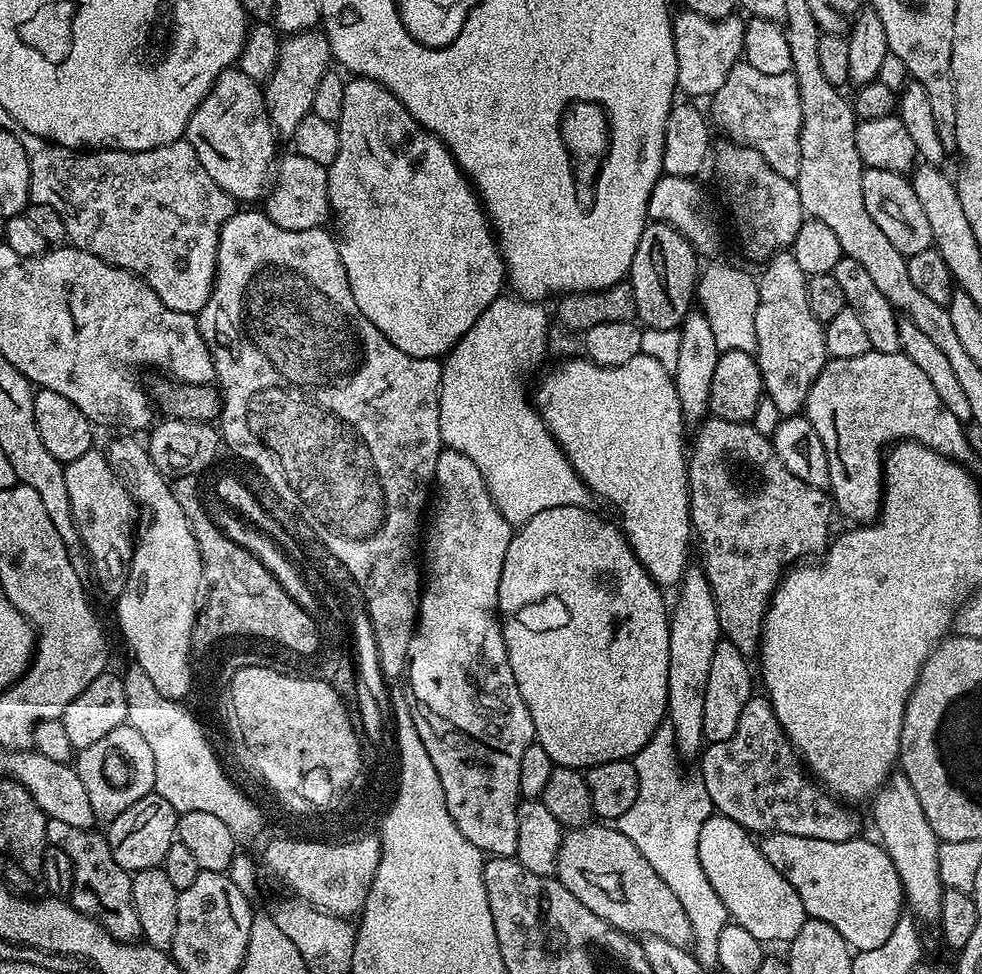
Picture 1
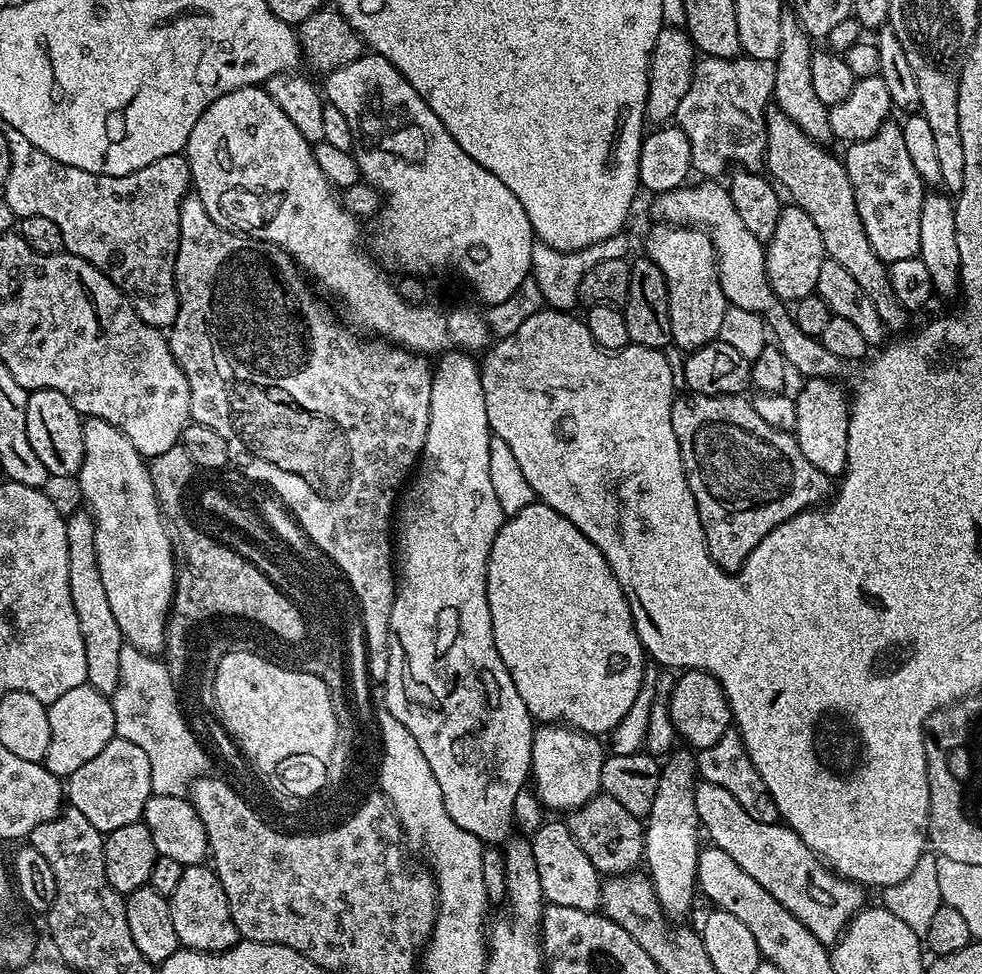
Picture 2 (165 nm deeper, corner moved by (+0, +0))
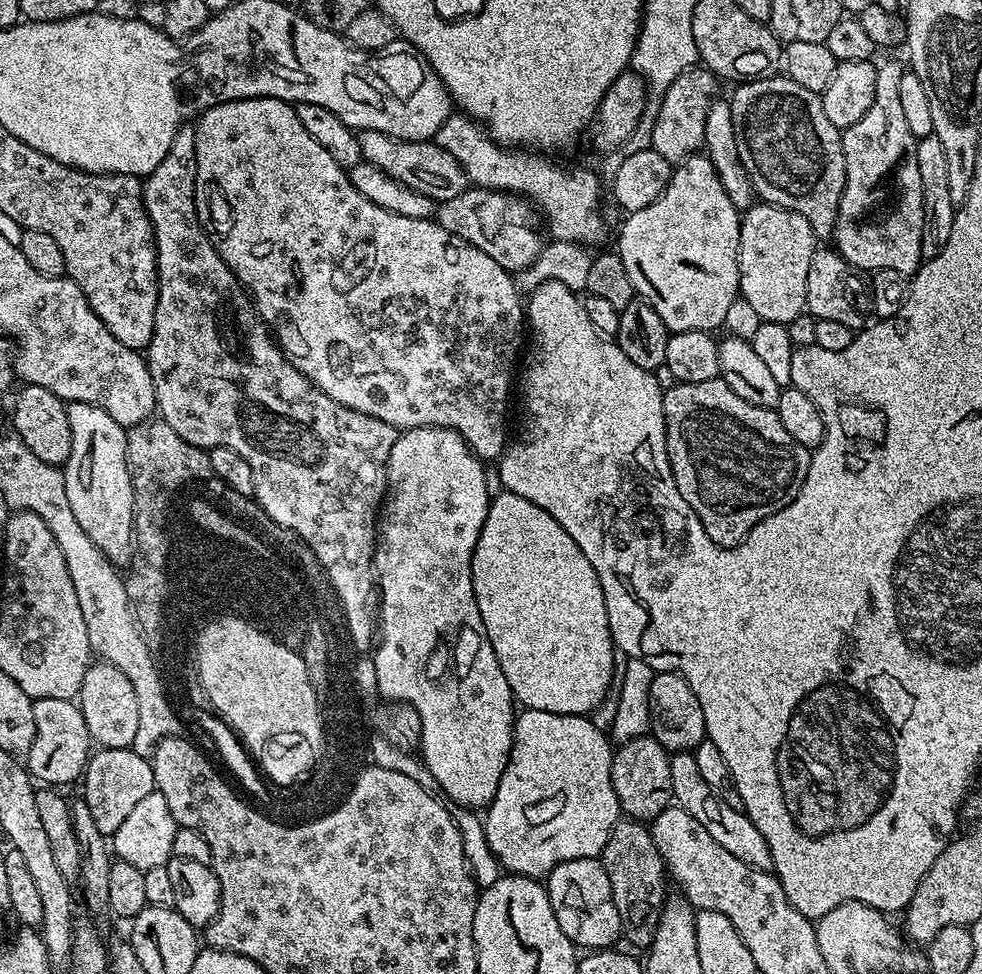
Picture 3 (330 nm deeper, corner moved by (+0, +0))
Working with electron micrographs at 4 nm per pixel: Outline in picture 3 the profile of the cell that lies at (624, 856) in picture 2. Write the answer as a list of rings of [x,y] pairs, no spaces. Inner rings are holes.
[[[621,819],[606,842],[602,863],[610,878],[610,894],[614,898],[614,906],[618,910],[620,927],[626,933],[626,940],[628,936],[633,949],[651,948],[666,899],[666,869],[660,851],[654,846],[651,831],[639,820]]]

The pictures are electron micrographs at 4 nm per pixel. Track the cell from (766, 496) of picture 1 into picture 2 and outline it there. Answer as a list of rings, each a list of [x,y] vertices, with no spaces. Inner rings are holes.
[[[697,392],[677,395],[672,401],[672,425],[682,454],[686,482],[698,506],[708,553],[718,567],[728,572],[738,571],[754,546],[758,546],[770,530],[799,512],[807,512],[819,505],[825,499],[824,492],[833,491],[833,481],[806,459],[795,435],[767,425],[754,410],[752,400],[743,395],[703,396]]]

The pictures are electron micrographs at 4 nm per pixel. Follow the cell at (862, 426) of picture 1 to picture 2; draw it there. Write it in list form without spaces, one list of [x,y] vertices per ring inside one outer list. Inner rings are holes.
[[[808,378],[803,381],[800,393],[795,393],[796,427],[794,435],[802,454],[818,470],[830,478],[836,478],[848,467],[846,462],[846,438],[848,437],[849,397],[832,378]]]

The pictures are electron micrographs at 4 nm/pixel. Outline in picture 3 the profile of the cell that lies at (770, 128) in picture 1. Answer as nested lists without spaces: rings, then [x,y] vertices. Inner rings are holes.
[[[693,66],[678,74],[678,78],[674,78],[674,82],[670,82],[668,89],[659,97],[660,109],[656,112],[656,121],[653,122],[652,132],[650,132],[651,148],[658,154],[662,154],[662,158],[666,158],[669,164],[673,166],[679,164],[703,145],[706,114],[717,95],[716,84],[718,85],[718,77],[714,73],[703,66]]]

